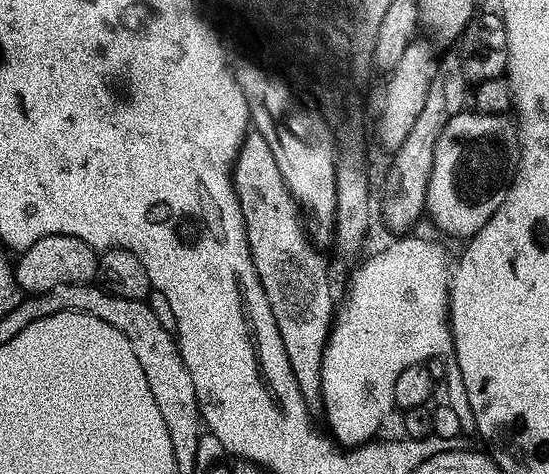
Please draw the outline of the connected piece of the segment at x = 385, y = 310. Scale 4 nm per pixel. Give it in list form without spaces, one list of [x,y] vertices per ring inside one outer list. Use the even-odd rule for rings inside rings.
[[[397,237],[394,243],[386,245],[382,251],[377,251],[357,272],[353,275],[353,284],[349,287],[349,296],[345,299],[345,307],[338,306],[333,316],[333,321],[329,329],[329,339],[325,342],[325,351],[322,353],[321,363],[321,396],[320,410],[325,410],[325,419],[329,422],[329,427],[333,430],[333,435],[341,443],[353,447],[356,443],[365,443],[381,427],[381,422],[389,415],[389,410],[394,410],[393,389],[395,387],[395,377],[403,369],[407,369],[416,363],[424,364],[425,359],[433,359],[436,355],[452,356],[453,339],[449,333],[447,322],[447,312],[449,310],[449,280],[451,278],[451,263],[441,259],[441,247],[437,243],[432,243],[429,239],[409,239],[413,237]]]

